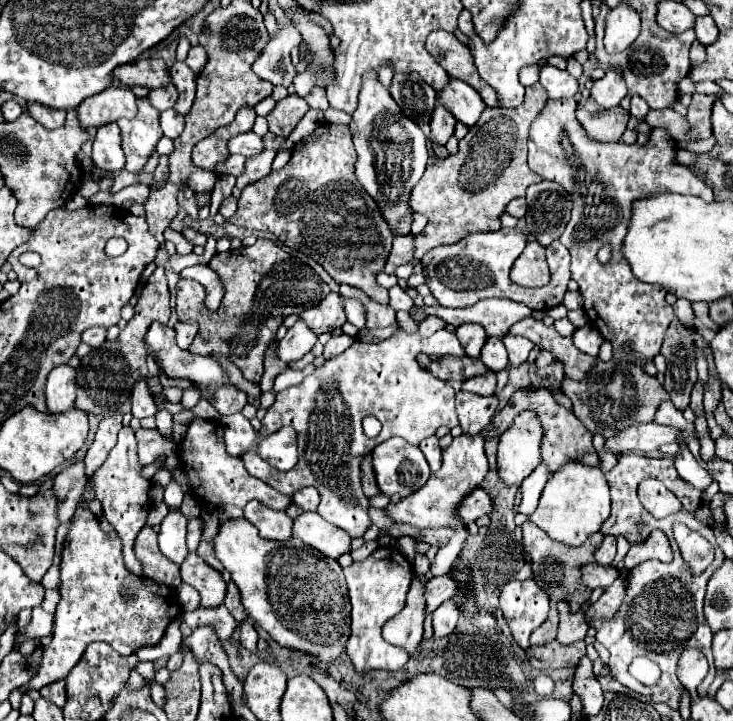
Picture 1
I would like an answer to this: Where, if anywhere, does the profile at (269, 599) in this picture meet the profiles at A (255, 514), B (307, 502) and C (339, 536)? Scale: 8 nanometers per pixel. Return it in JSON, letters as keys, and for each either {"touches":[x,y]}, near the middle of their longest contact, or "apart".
{"A":{"touches":[263,536]},"B":"apart","C":{"touches":[314,548]}}

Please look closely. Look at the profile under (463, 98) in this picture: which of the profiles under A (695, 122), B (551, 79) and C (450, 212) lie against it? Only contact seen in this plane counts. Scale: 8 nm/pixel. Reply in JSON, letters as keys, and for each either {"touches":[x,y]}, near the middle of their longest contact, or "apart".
{"A":"apart","B":"apart","C":{"touches":[478,119]}}

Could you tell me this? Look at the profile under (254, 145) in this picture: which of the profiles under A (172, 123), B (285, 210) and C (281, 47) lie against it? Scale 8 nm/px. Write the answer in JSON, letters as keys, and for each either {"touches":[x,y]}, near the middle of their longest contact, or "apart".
{"A":"apart","B":"apart","C":"apart"}

